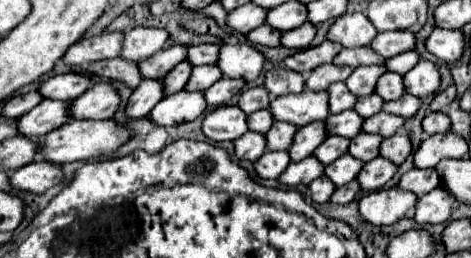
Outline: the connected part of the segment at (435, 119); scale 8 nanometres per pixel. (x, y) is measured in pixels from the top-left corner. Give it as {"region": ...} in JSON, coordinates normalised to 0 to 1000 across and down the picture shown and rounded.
{"region":[[[909,430],[900,469],[896,469],[896,492],[909,523],[921,523],[921,516],[947,516],[955,508],[955,453],[947,438],[917,438]]]}

